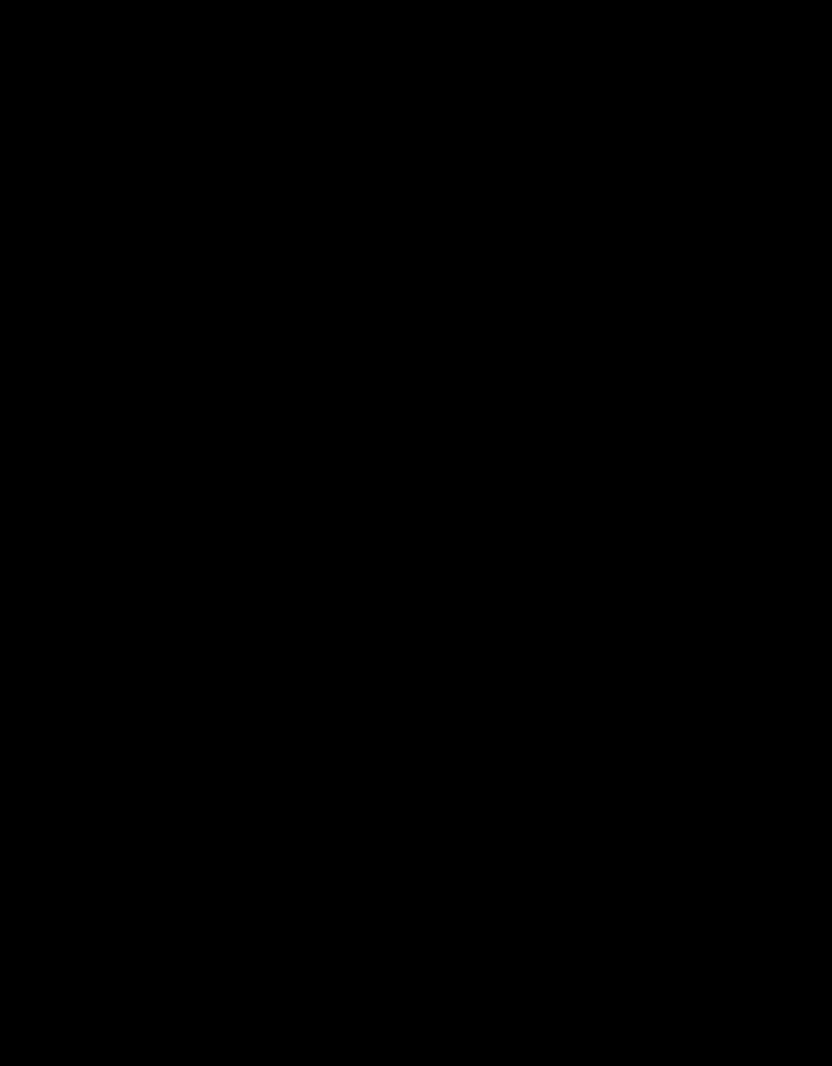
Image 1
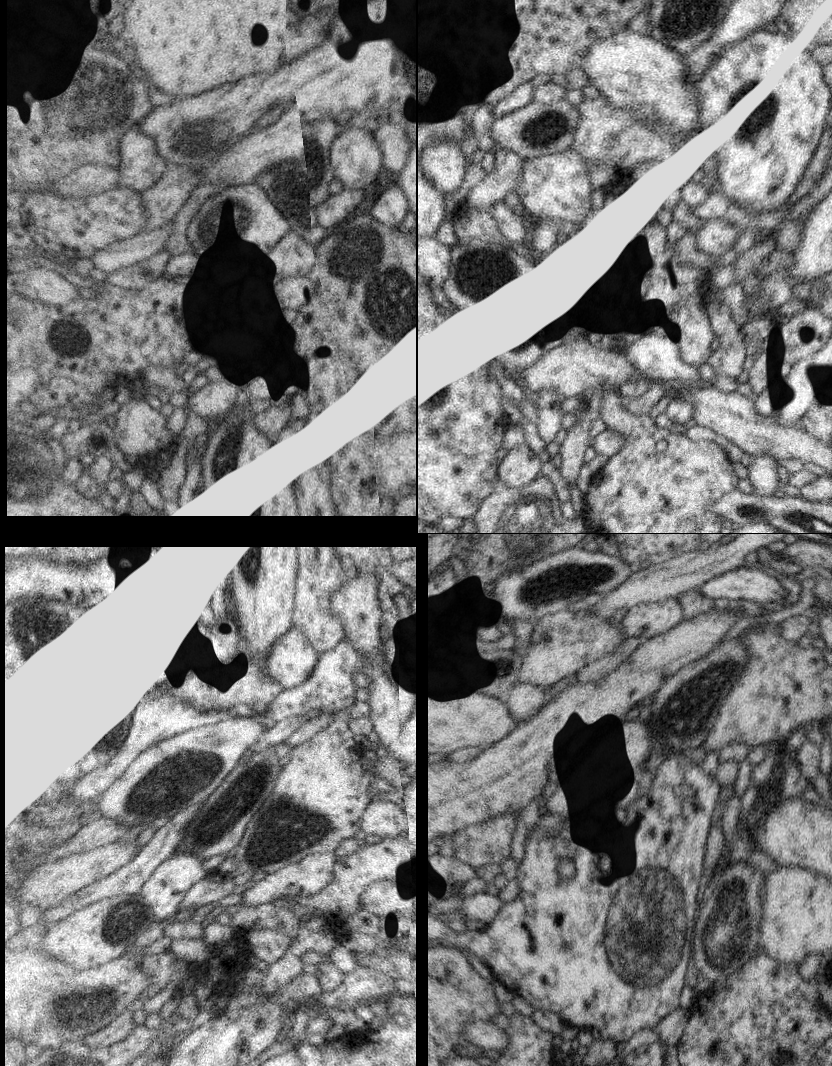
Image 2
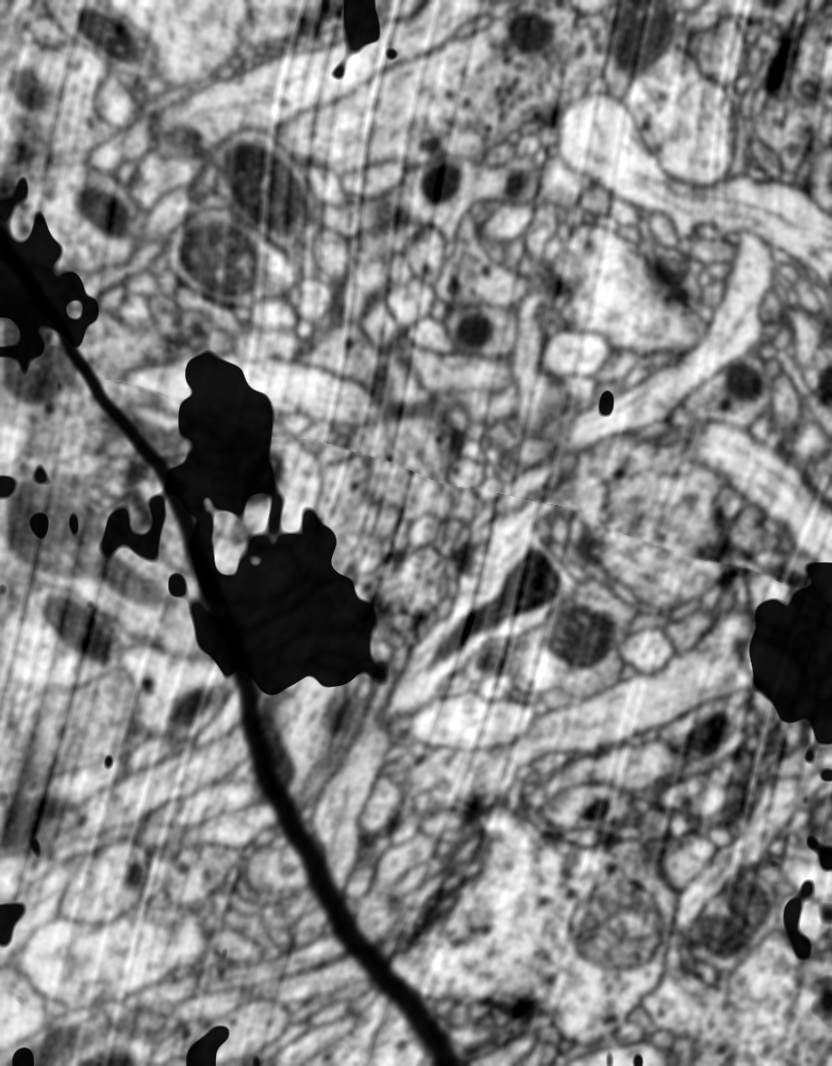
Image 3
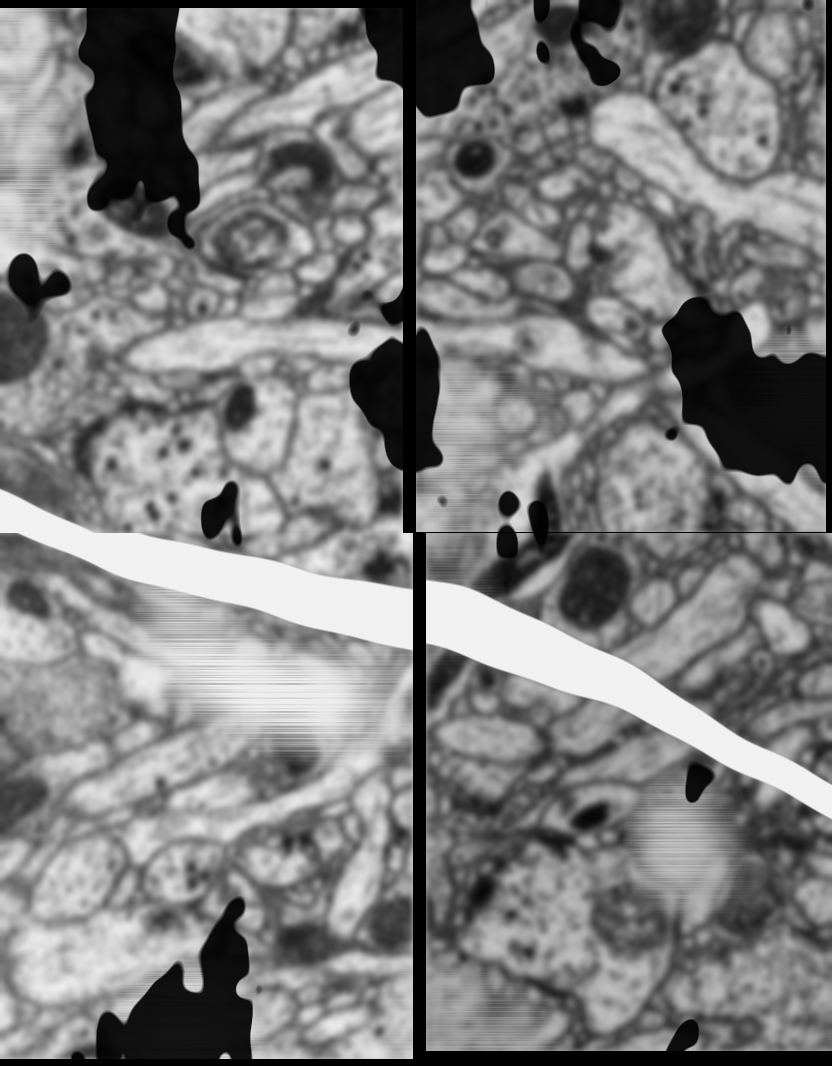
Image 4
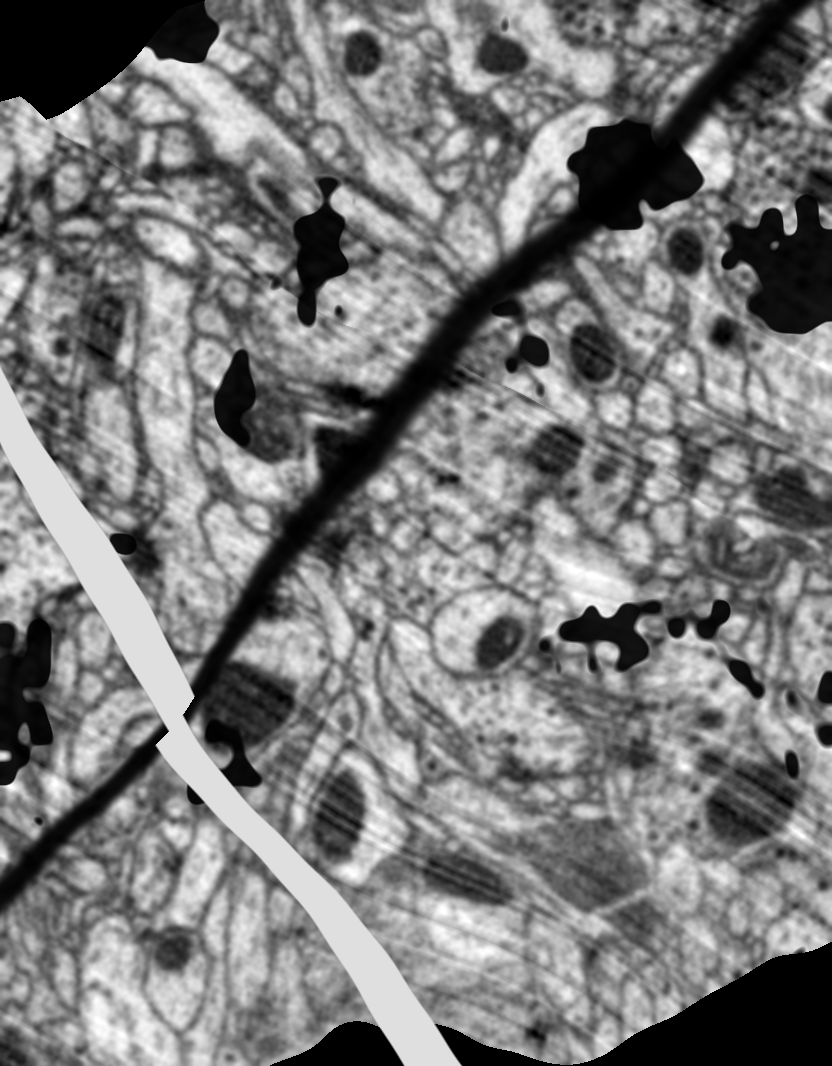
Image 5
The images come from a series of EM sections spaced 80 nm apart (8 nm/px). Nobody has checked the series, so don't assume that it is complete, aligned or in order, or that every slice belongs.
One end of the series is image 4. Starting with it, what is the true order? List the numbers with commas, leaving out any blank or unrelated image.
4, 3, 5, 2

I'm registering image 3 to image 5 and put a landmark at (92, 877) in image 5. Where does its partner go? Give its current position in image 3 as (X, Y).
(213, 925)

